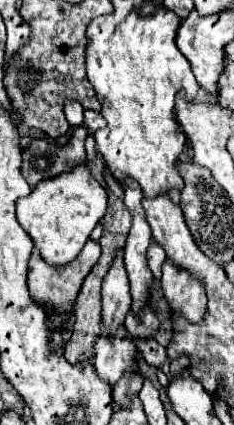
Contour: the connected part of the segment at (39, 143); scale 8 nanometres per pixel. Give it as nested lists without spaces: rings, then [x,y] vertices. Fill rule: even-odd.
[[[76,127],[72,133],[72,143],[58,147],[44,139],[30,141],[28,149],[22,151],[22,175],[34,187],[42,179],[52,179],[60,173],[72,171],[76,165],[86,161],[84,141],[88,137],[86,127]]]

